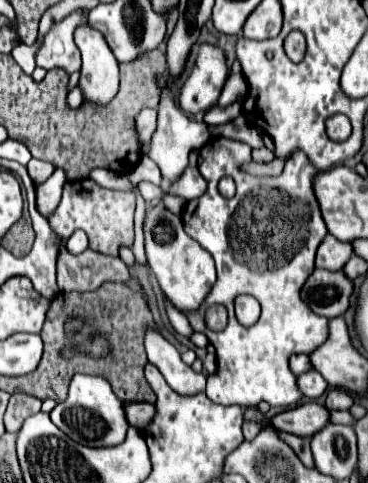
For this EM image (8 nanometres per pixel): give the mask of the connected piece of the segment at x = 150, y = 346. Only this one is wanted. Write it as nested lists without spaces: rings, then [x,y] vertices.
[[[146,329],[144,337],[148,361],[164,375],[166,383],[176,393],[200,393],[206,387],[206,375],[194,373],[190,365],[180,359],[180,353],[156,329]]]

